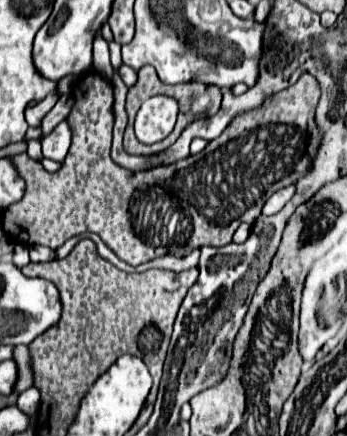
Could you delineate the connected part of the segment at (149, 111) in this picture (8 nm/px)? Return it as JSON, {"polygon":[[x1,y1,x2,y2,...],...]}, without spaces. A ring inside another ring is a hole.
{"polygon":[[152,96,148,98,136,116,136,138,142,144,154,144,164,140,176,124,178,118,178,100,170,96]]}

